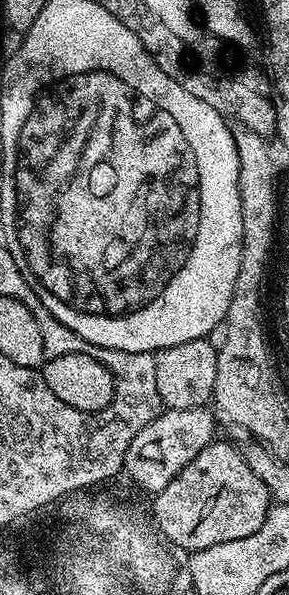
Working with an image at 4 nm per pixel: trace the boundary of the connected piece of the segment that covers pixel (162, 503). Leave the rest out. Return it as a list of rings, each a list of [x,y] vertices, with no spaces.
[[[213,442],[203,448],[194,459],[176,475],[162,491],[155,493],[152,516],[165,538],[176,548],[185,548],[188,554],[201,552],[218,542],[234,542],[234,538],[250,538],[262,522],[266,522],[270,511],[268,488],[250,470],[243,451],[232,444]]]

